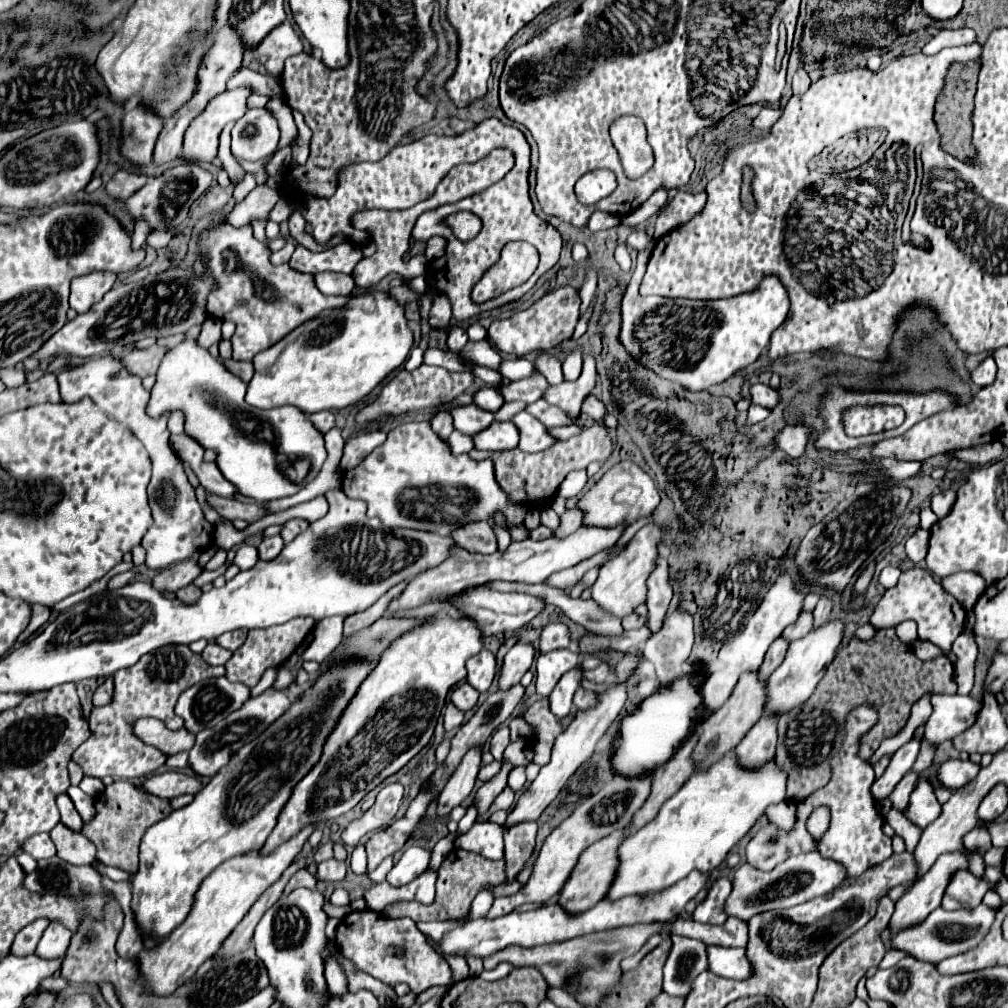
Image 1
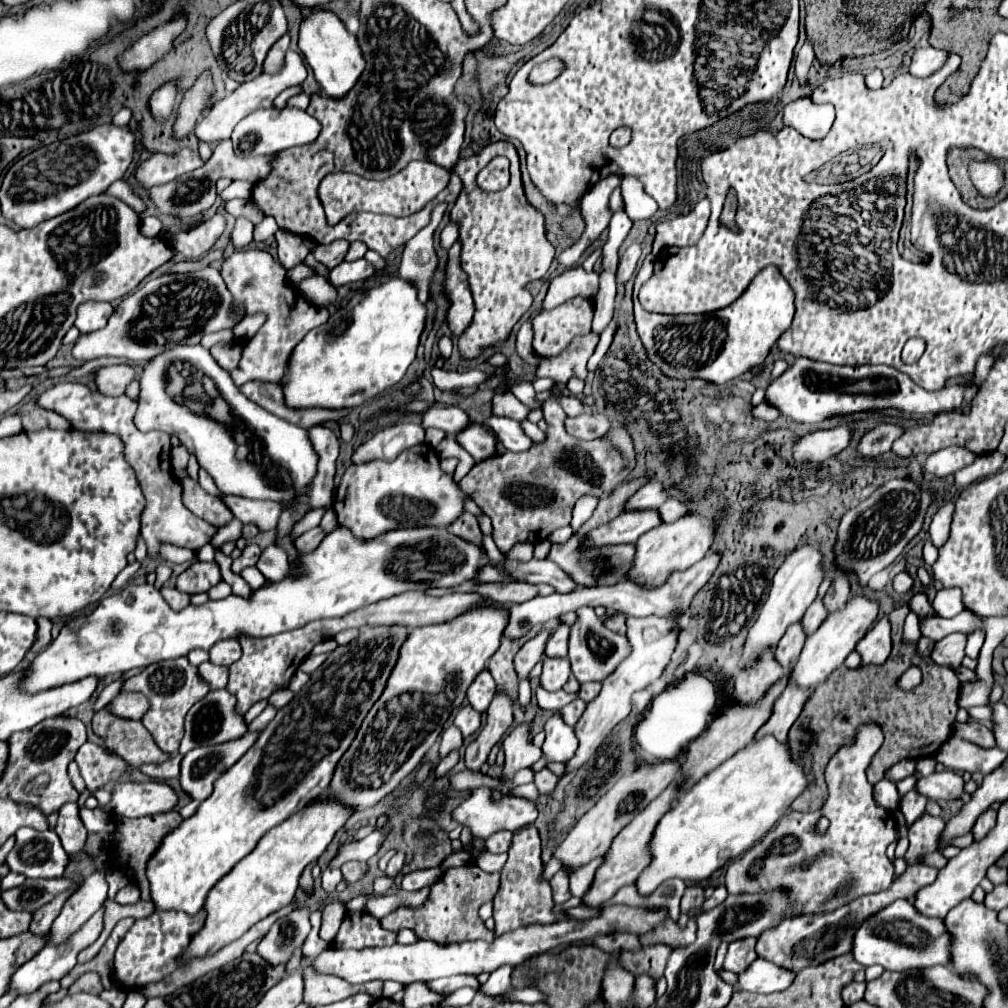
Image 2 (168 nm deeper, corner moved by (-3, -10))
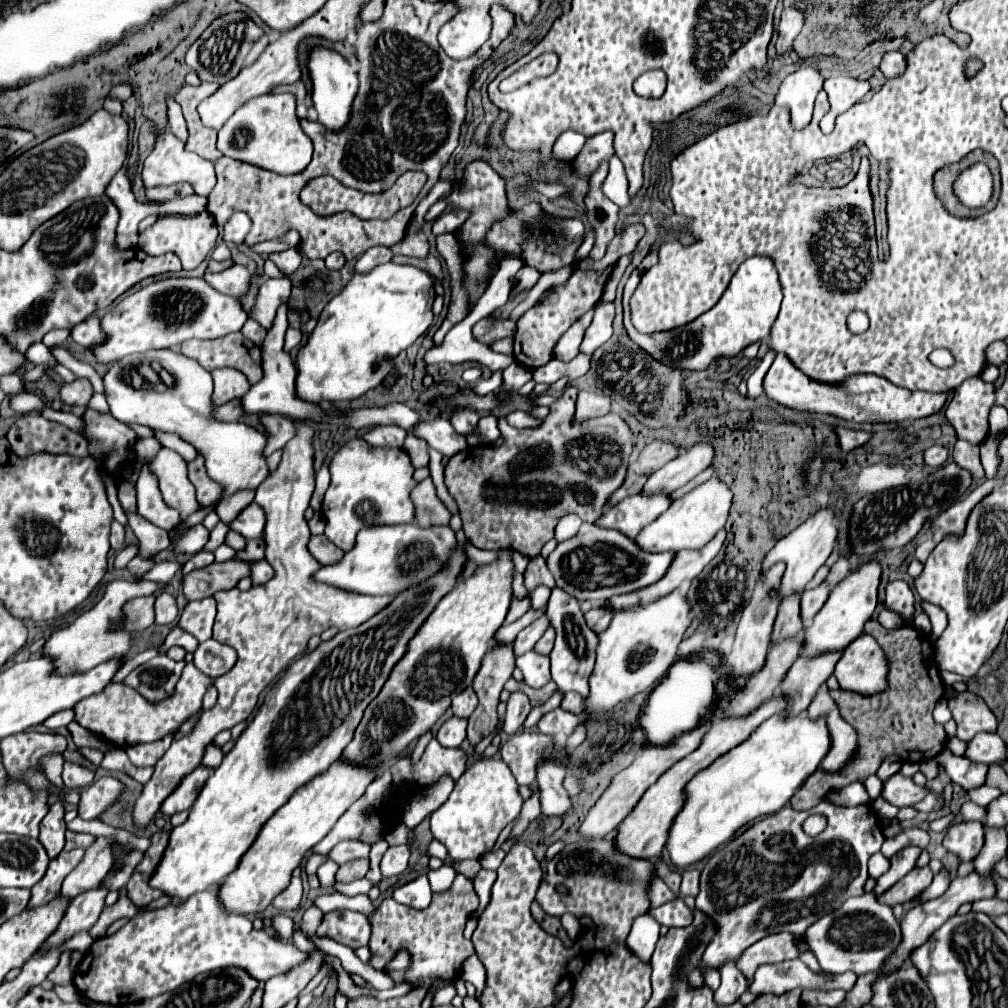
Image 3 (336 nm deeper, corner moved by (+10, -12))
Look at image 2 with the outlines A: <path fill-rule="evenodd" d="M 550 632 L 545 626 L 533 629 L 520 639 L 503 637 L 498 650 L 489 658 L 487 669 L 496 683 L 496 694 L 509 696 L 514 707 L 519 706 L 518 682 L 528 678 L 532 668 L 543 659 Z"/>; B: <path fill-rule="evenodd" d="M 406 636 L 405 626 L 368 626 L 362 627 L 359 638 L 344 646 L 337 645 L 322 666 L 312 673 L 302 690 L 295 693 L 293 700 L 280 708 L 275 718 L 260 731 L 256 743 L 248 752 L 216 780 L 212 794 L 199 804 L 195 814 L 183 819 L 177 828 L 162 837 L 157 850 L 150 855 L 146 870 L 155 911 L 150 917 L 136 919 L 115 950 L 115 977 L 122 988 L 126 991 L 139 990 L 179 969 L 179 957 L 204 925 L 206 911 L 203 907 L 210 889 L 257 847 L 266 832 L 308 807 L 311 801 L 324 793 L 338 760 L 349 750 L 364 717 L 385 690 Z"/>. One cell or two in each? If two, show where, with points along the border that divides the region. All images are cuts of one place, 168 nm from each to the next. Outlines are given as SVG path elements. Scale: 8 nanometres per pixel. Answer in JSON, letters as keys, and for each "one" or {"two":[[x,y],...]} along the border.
{"A":{"two":[[538,630],[512,659],[515,674],[519,679]]},"B":{"two":[[203,909],[192,914],[175,909],[155,911]]}}

